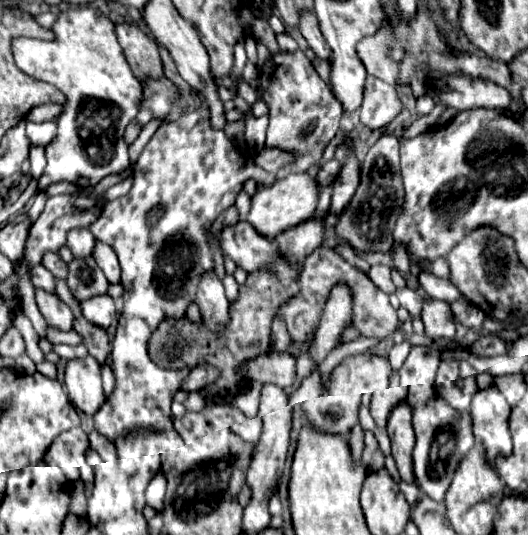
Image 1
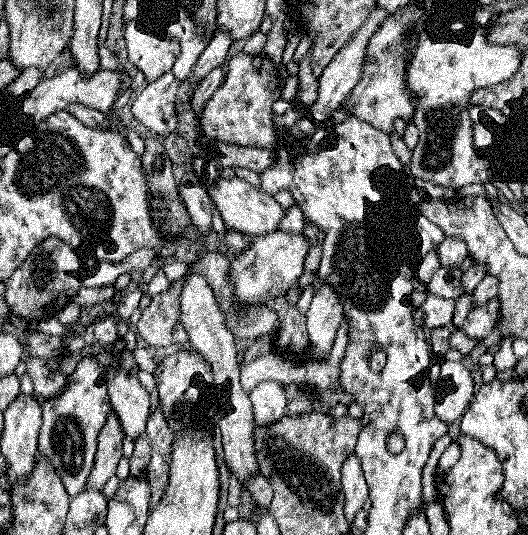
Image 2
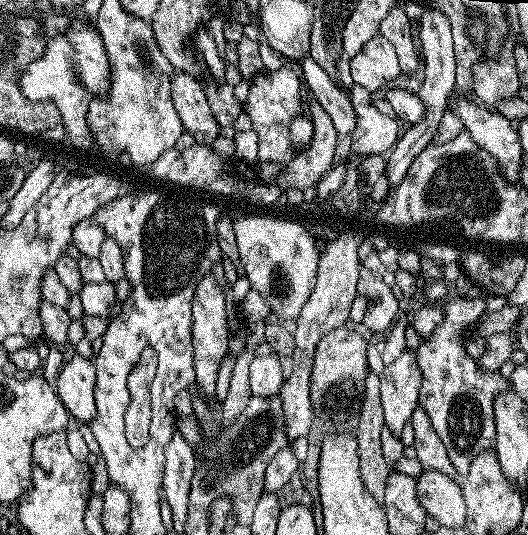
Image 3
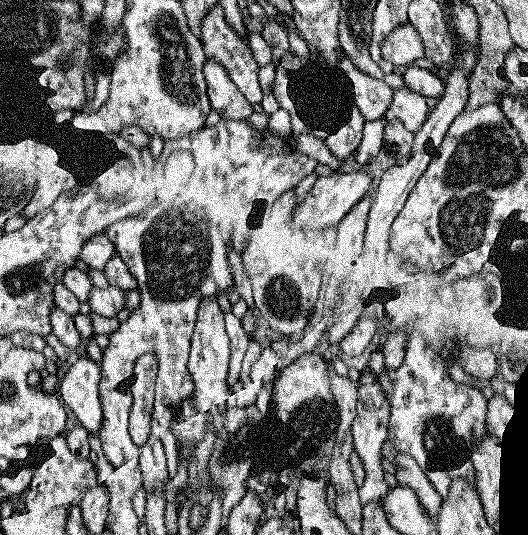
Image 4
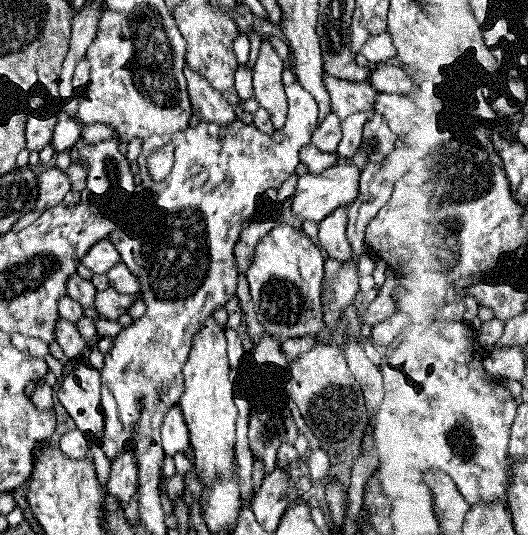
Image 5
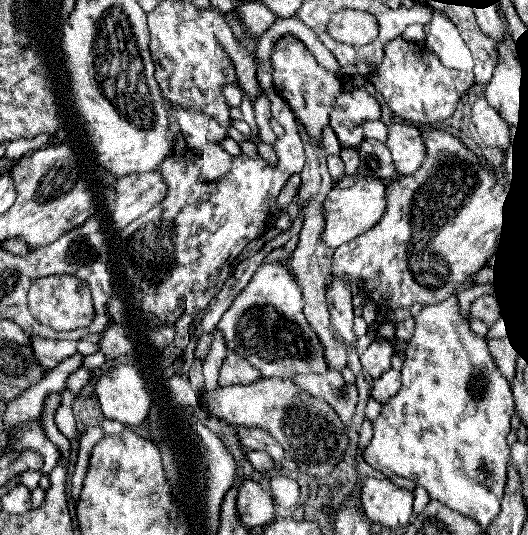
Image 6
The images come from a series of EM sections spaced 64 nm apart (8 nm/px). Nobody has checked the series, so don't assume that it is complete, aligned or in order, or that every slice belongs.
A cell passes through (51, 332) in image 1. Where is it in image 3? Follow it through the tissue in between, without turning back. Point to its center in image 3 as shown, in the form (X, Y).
(76, 332)

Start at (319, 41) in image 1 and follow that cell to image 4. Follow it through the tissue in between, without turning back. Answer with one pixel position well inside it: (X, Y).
(371, 95)

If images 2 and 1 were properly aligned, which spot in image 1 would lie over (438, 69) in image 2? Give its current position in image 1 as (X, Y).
(102, 67)

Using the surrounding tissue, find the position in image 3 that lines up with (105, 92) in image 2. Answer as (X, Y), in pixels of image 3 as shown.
(418, 112)

